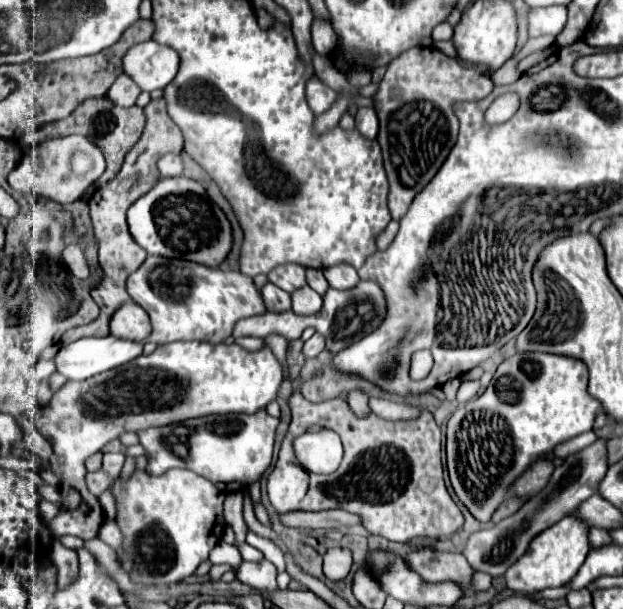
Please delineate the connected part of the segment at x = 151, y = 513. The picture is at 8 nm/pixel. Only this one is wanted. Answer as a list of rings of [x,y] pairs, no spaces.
[[[136,469],[128,479],[118,477],[110,485],[110,491],[116,499],[116,511],[118,511],[116,523],[122,531],[122,545],[116,549],[116,555],[120,567],[130,575],[134,583],[168,585],[184,581],[196,571],[196,567],[202,561],[208,559],[210,549],[220,541],[220,533],[224,529],[222,512],[226,493],[216,489],[210,481],[192,473],[190,469],[170,469],[162,475],[148,475],[146,471]]]

